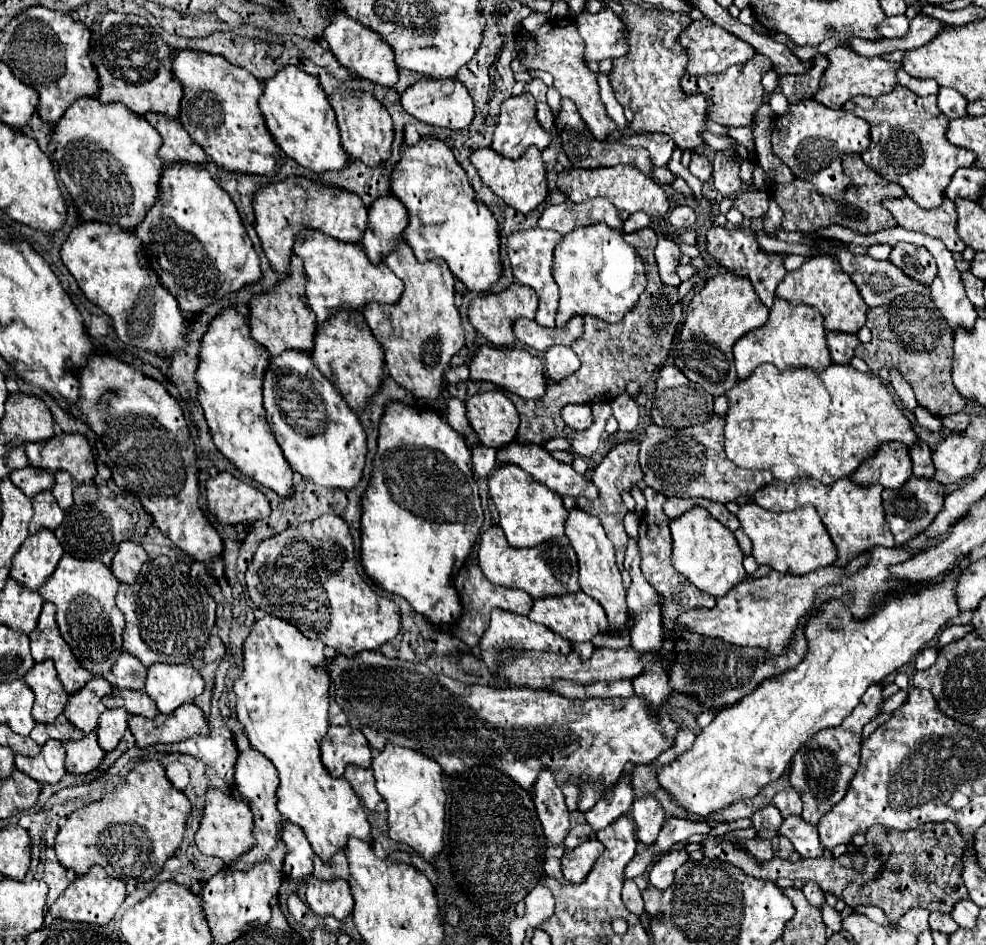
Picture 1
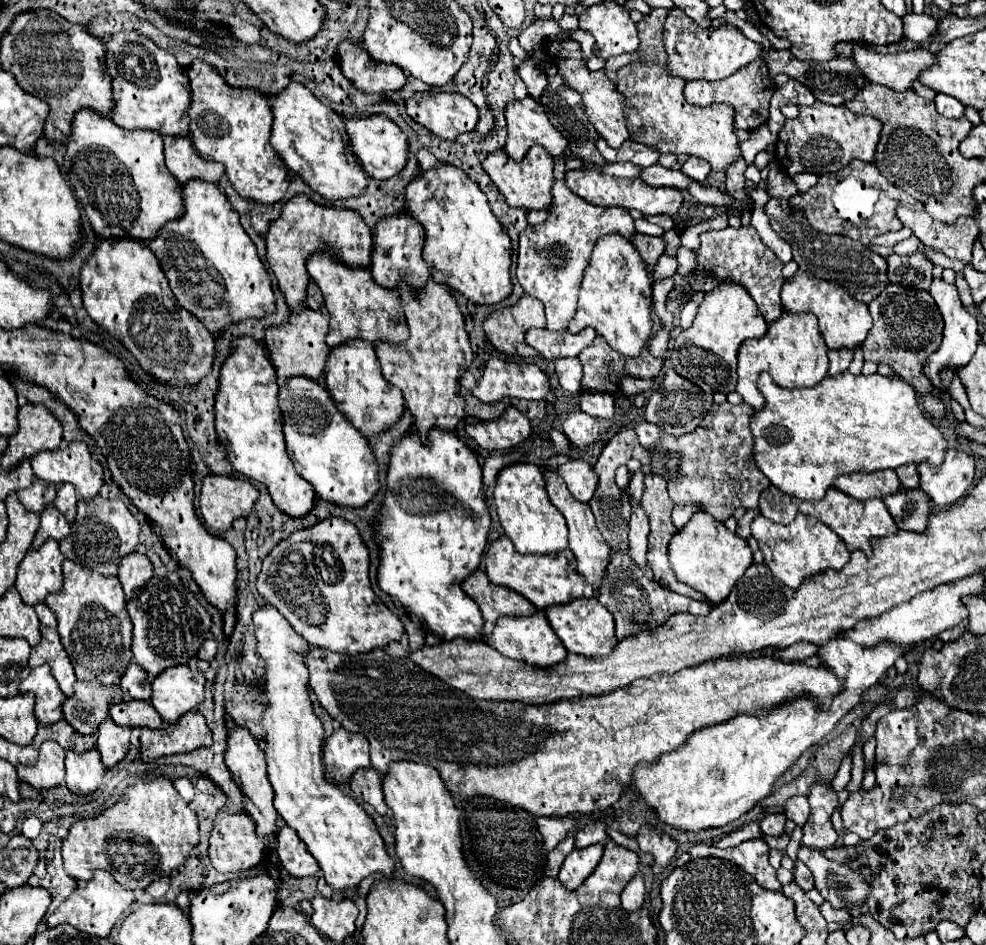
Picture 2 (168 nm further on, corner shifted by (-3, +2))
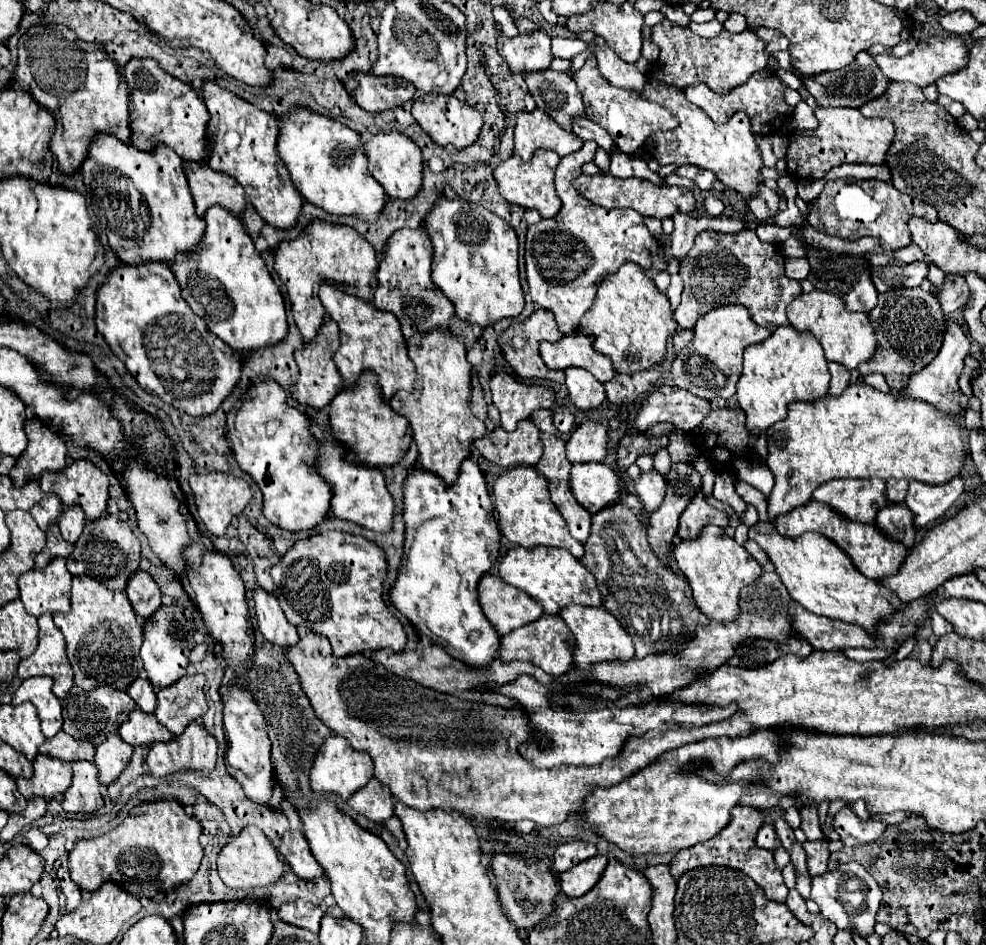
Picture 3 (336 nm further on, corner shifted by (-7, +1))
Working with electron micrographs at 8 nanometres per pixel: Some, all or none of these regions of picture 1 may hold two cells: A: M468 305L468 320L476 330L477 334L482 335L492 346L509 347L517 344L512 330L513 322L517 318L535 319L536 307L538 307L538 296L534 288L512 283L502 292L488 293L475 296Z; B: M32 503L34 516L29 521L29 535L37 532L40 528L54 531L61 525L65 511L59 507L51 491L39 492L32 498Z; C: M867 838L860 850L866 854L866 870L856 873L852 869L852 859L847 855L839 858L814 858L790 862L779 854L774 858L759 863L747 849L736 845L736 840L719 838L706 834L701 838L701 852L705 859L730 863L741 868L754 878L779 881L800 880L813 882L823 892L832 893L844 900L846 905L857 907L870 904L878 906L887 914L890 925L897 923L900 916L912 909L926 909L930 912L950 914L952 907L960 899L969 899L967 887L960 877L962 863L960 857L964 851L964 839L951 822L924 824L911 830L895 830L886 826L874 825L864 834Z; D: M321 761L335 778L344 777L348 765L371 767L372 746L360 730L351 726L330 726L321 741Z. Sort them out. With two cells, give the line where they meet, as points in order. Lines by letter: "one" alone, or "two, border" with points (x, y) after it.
A: one
B: one
C: one
D: one

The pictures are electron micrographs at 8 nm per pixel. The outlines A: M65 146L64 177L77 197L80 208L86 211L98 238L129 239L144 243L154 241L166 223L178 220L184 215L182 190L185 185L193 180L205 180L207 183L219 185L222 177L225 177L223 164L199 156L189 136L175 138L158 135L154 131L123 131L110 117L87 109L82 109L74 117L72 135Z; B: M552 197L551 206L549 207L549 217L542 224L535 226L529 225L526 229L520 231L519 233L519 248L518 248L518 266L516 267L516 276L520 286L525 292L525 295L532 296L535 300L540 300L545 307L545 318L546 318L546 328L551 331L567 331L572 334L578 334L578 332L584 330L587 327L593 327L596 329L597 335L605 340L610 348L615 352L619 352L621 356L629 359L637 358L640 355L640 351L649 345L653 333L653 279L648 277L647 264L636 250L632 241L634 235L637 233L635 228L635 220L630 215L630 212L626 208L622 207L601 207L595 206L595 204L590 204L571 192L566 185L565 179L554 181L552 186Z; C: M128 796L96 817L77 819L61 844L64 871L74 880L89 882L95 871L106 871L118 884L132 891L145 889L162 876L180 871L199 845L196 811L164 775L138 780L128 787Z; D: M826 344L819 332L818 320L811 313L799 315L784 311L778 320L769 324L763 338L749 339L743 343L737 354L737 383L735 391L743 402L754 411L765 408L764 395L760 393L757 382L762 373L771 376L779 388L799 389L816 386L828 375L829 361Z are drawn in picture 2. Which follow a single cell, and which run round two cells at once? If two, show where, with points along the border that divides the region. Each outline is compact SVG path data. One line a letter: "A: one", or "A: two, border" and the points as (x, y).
A: two, border (163, 136), (162, 145), (165, 166), (183, 186)
B: two, border (631, 242), (612, 232), (595, 243), (588, 266), (582, 273), (577, 307), (567, 330)
C: one
D: one

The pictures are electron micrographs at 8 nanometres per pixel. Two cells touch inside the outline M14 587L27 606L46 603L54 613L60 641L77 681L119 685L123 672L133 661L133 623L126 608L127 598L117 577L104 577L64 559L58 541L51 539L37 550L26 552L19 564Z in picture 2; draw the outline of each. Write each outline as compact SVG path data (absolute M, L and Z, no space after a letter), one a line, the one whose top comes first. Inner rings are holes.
M47 540L37 550L30 549L19 564L14 583L24 604L37 606L47 596L62 591L64 555L56 540Z
M64 559L62 568L62 591L47 596L45 603L54 613L57 632L76 679L119 685L123 672L133 661L133 623L120 580L115 576L104 577L68 559Z

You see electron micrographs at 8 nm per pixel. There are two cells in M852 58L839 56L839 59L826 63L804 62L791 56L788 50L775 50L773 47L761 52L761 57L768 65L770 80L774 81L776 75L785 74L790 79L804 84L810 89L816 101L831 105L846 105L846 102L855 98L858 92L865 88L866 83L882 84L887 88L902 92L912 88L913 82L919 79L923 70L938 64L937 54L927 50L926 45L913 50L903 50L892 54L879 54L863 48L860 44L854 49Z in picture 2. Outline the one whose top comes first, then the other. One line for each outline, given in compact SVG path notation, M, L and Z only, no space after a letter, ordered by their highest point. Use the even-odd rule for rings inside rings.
M858 44L853 54L853 60L863 70L867 83L882 84L898 92L912 88L923 70L938 64L937 54L927 50L926 45L913 50L879 54Z
M773 47L761 52L761 57L768 65L770 80L774 81L776 75L785 74L790 79L804 84L806 89L810 89L816 101L831 105L846 105L846 102L855 98L858 92L865 88L867 80L863 70L852 58L839 56L839 59L830 60L826 63L804 62L791 56L788 50L775 50Z

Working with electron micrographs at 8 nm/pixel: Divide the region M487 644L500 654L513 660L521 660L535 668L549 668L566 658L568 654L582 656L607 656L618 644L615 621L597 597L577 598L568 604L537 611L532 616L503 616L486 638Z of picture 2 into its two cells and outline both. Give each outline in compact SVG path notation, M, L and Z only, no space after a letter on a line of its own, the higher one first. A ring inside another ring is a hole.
M597 597L577 598L568 604L558 604L543 610L550 626L569 654L582 656L607 656L618 644L615 621L606 607L598 603Z
M537 611L532 616L503 616L494 626L493 632L486 638L487 644L496 648L500 654L513 660L521 660L535 668L549 668L566 658L569 654L558 639L543 611Z

